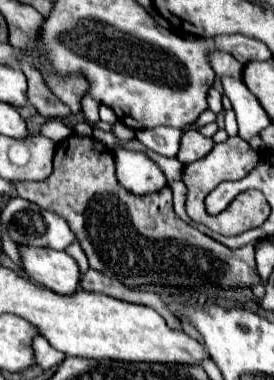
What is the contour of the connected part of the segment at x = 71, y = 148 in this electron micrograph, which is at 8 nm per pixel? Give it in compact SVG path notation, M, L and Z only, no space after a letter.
M72 134L68 140L60 142L54 156L54 172L42 182L18 182L16 194L46 208L50 212L58 212L62 216L82 250L90 260L90 268L102 270L104 274L118 278L126 286L142 286L142 284L174 284L174 286L252 286L258 284L258 272L254 262L254 246L248 244L238 250L230 250L224 244L208 238L206 234L198 232L190 224L178 220L172 208L172 192L170 188L162 188L156 194L136 196L126 192L114 174L114 158L106 146L94 138L84 138Z

